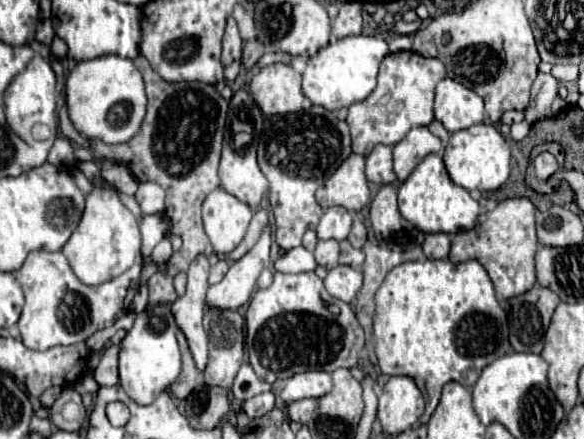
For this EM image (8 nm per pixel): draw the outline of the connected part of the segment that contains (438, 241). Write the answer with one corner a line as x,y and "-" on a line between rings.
427,234
423,242
423,254
427,258
447,258
451,240
447,234

